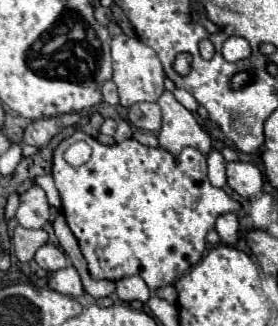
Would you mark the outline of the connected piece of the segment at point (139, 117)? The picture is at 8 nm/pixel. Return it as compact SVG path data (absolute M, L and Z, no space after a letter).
M137 103L129 109L129 123L137 129L159 131L161 129L161 109L157 103Z

